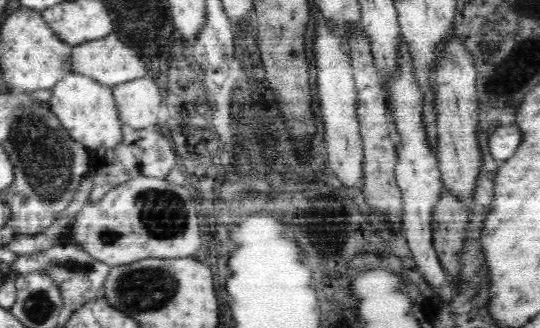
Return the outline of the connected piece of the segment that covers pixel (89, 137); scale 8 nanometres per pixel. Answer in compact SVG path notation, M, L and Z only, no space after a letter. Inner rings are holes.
M70 73L51 91L49 109L55 114L70 138L90 154L98 150L114 150L124 142L123 124L117 111L113 90L97 82Z

